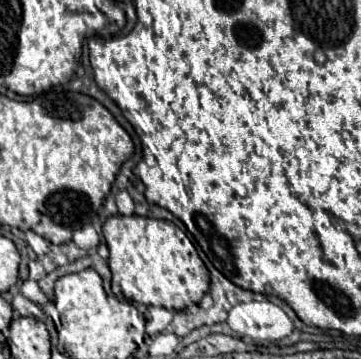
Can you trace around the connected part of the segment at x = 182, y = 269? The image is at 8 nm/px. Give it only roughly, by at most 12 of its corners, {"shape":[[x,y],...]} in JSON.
{"shape":[[109,216],[111,290],[181,310],[209,288],[167,220]]}

